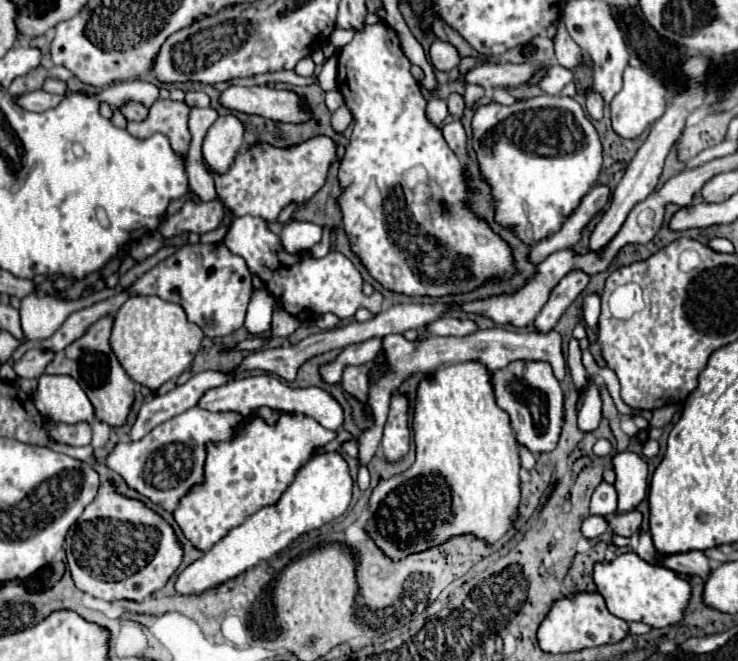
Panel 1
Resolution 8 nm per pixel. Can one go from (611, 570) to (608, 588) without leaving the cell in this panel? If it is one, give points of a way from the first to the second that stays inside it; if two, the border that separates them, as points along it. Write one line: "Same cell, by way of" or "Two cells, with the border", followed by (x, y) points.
Same cell, by way of (608, 579)

